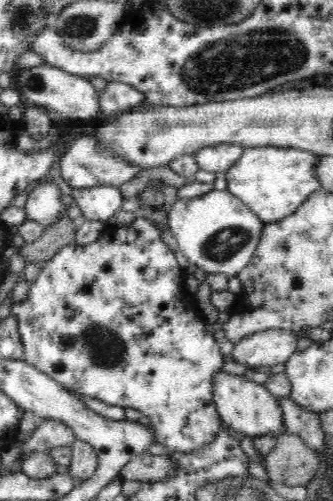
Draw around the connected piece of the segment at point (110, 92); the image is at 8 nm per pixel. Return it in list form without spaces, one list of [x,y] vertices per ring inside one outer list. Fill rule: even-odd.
[[[108,81],[99,92],[99,110],[104,118],[115,117],[122,111],[144,108],[145,94],[126,83]]]

